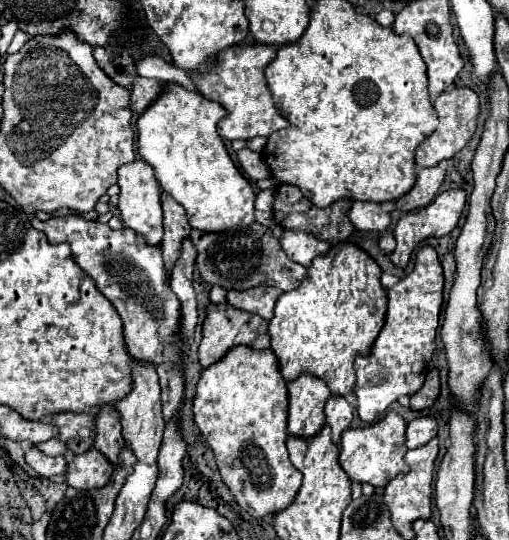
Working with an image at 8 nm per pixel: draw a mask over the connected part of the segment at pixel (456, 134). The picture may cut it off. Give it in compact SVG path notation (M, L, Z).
M453 87L453 89L447 89L445 93L441 93L435 101L435 111L439 115L439 127L437 131L419 145L417 149L417 155L415 155L415 161L417 161L417 167L423 169L423 167L435 167L439 161L445 161L445 159L451 159L457 151L461 151L469 139L473 137L475 129L477 129L477 115L479 115L479 95L469 89L469 87Z

